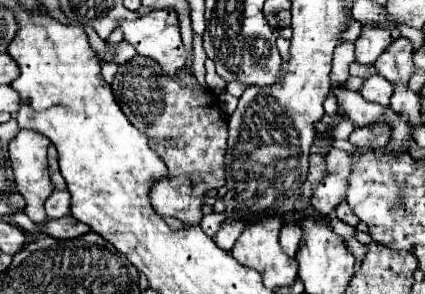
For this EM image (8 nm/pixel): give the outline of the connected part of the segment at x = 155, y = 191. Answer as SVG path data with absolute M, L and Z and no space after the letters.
M135 56L129 62L121 64L117 68L117 74L111 86L113 86L115 100L121 106L121 110L127 114L129 122L149 138L149 146L159 154L159 158L165 160L165 166L169 170L171 178L159 180L151 188L149 198L151 198L153 210L159 216L173 216L181 220L185 226L201 224L201 218L203 218L201 208L203 208L205 194L211 188L221 188L225 184L223 156L227 152L227 116L223 112L221 102L217 102L217 96L211 90L202 88L187 69L179 70L175 76L167 76L163 74L161 66L157 66L157 62L145 56Z

